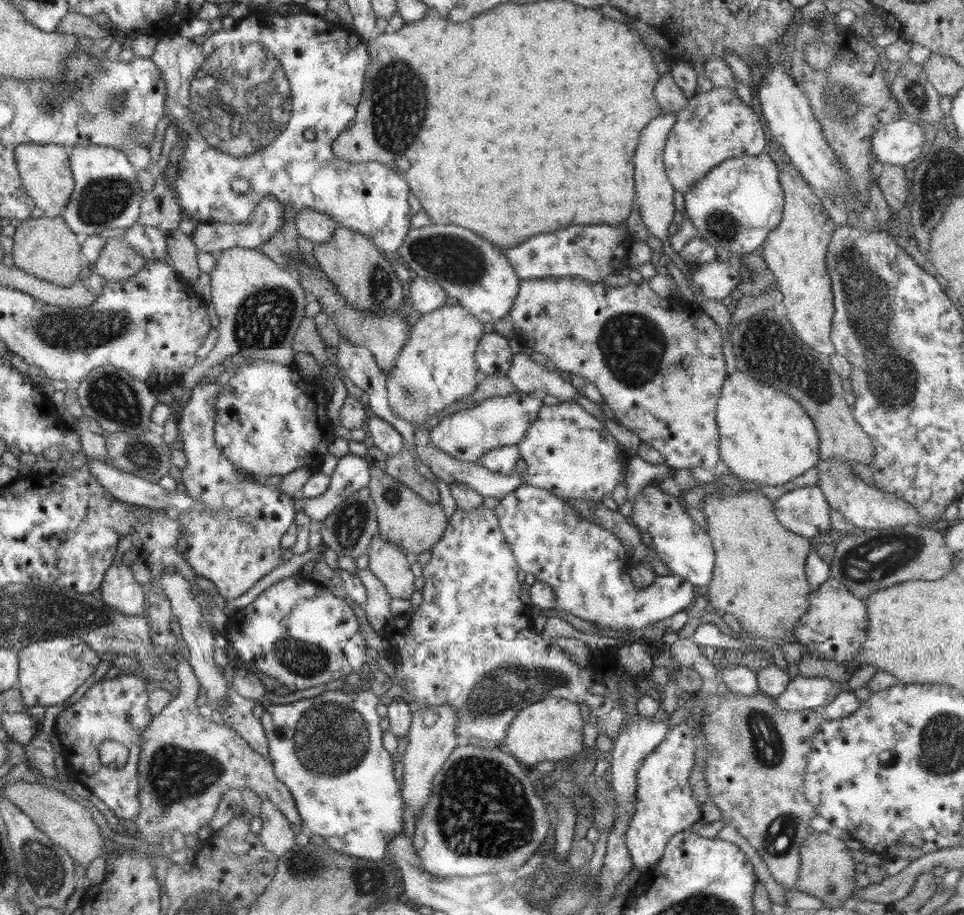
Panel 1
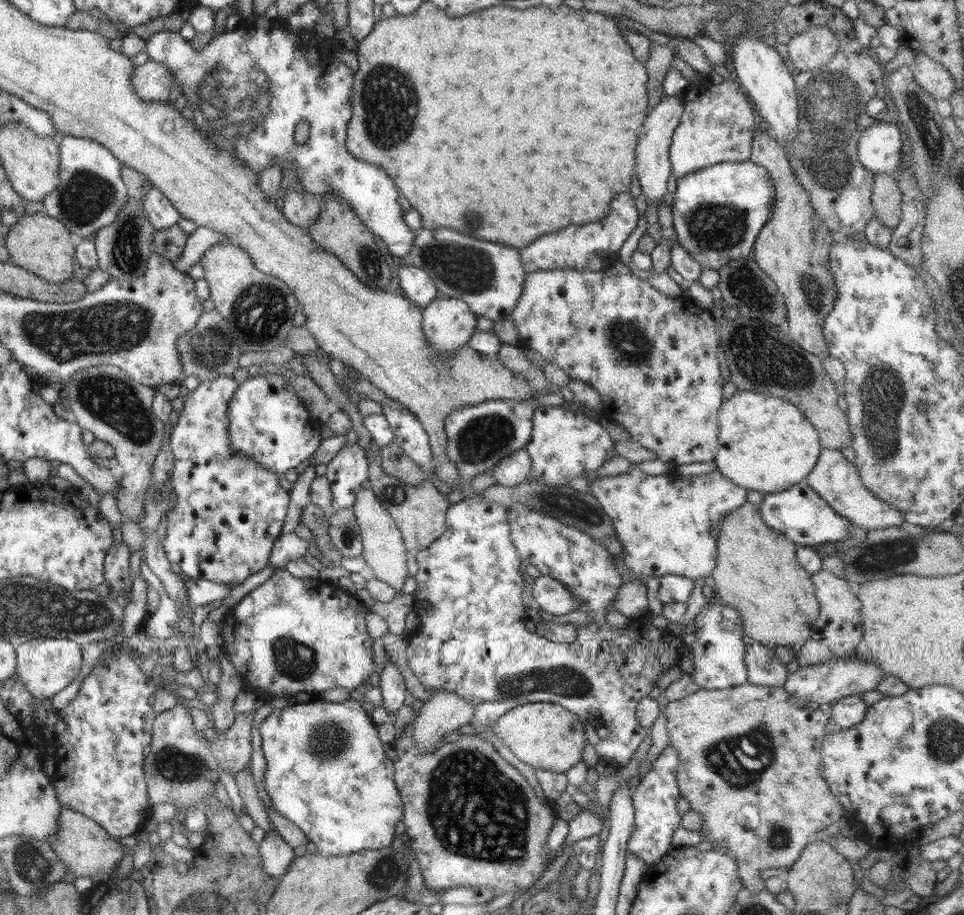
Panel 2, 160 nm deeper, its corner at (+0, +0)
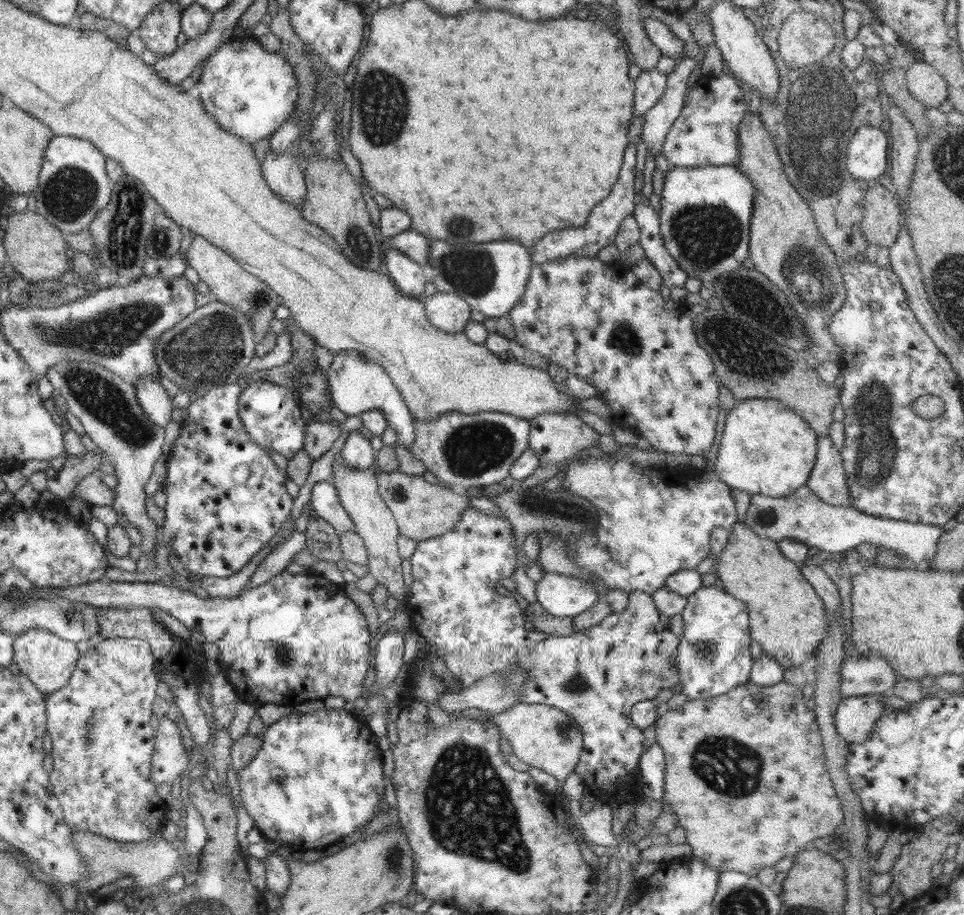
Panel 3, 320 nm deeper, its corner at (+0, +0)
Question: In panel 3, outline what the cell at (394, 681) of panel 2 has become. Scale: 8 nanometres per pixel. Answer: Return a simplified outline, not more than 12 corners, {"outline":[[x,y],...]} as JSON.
{"outline":[[404,630],[384,633],[375,648],[379,688],[386,688],[404,664]]}

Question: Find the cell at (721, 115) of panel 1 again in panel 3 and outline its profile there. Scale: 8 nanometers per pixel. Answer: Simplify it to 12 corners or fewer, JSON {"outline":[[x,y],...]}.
{"outline":[[690,90],[661,148],[670,166],[735,165],[745,93]]}

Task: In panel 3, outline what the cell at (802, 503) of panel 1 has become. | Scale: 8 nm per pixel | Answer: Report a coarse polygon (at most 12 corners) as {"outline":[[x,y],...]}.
{"outline":[[806,485],[752,495],[743,522],[844,554],[862,542],[927,570],[942,526],[832,506]]}

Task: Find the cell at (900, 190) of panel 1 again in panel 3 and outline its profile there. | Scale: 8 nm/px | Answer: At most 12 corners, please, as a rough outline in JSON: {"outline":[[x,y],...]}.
{"outline":[[871,183],[862,235],[890,248],[903,217],[896,193]]}

